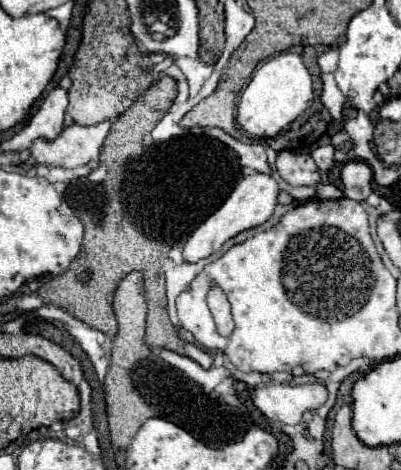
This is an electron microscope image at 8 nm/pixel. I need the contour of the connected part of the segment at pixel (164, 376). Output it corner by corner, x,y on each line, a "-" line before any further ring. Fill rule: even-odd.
139,271
129,273
117,287
113,297
113,309
119,321
119,331
113,341
111,367
105,379
105,399
107,399
107,419
111,439
133,439
139,427
151,417
165,417
177,423
201,443
209,447
223,447
237,441
251,429
251,419
247,413
219,403
217,399
203,393
203,389
179,369
167,365
161,357
153,355
145,345
145,315
147,305
143,297
143,275

